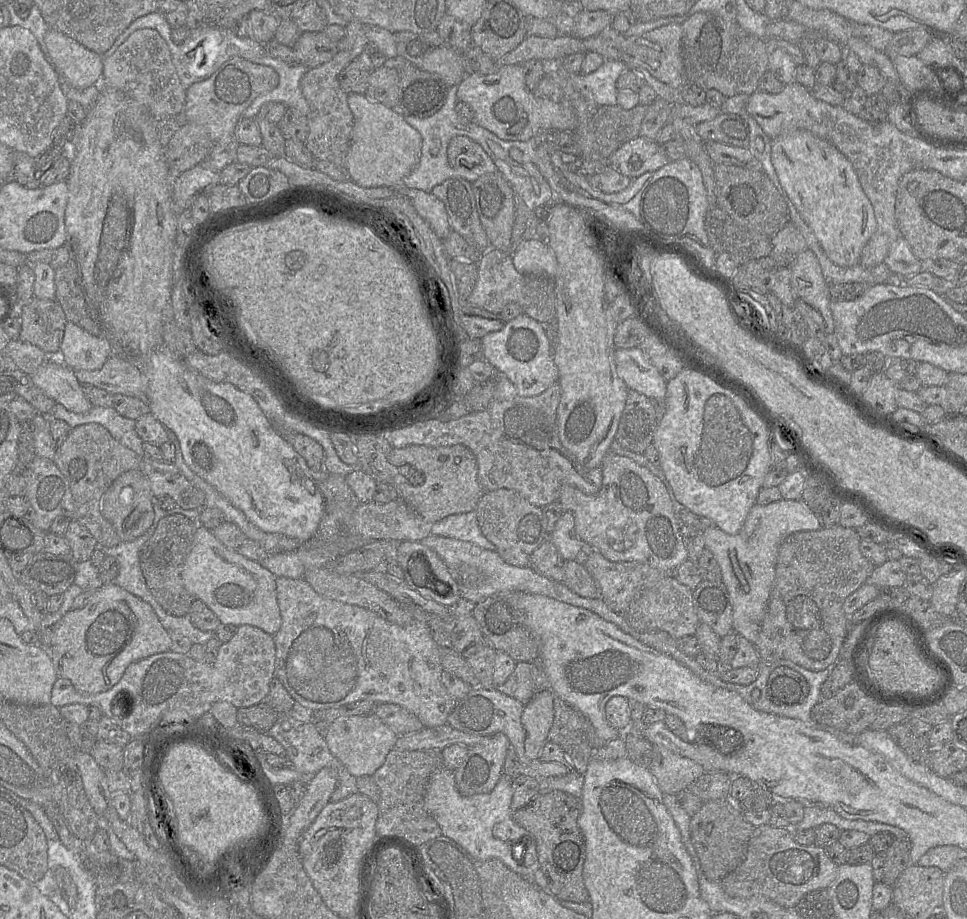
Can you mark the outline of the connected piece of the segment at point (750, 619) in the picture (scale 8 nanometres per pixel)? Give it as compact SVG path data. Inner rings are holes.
M781 500L767 505L756 503L749 511L740 532L729 535L712 526L703 531L705 548L715 556L731 598L733 630L755 644L765 617L774 585L778 552L782 541L792 533L822 528L816 515L801 500Z

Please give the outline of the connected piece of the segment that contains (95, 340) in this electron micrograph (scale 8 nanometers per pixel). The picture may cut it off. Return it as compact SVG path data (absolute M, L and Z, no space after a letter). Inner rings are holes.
M67 322L65 325L64 336L60 345L60 350L58 353L58 357L49 357L49 358L57 358L64 365L71 368L74 371L78 370L99 370L103 367L107 359L113 355L113 349L106 338L99 338L88 333L85 329L75 325L72 322Z

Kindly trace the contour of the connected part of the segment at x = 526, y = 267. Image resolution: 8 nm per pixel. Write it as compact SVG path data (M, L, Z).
M538 239L522 242L512 254L514 267L523 274L554 278L557 260L548 244Z

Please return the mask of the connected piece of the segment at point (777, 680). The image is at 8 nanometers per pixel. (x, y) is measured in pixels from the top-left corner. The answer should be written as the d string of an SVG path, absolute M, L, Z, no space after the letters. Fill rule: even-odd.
M778 666L769 675L767 692L776 704L797 705L807 698L809 684L799 672Z

